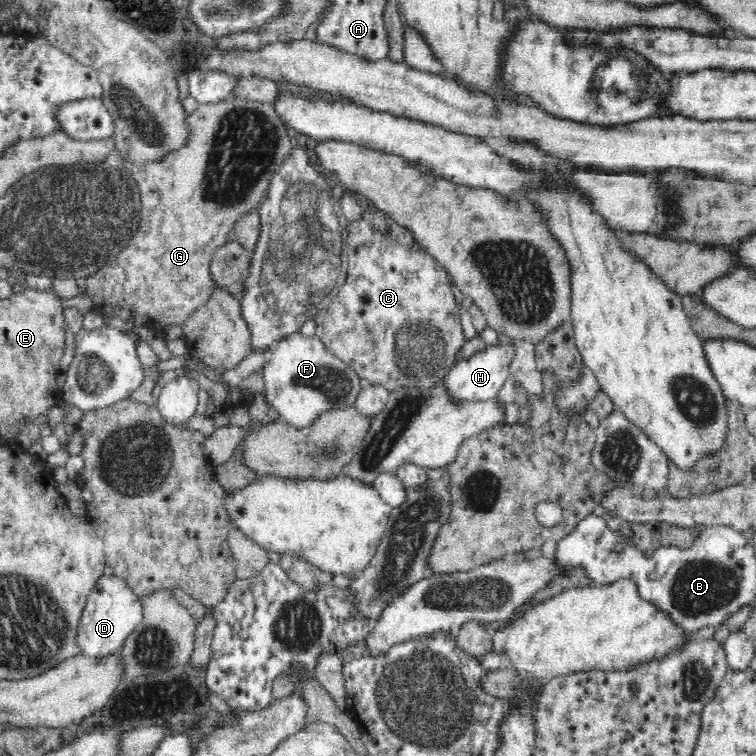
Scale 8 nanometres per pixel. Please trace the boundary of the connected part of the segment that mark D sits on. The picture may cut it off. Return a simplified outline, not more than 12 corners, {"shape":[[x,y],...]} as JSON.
{"shape":[[102,575],[78,626],[82,653],[118,653],[143,621],[141,597]]}

